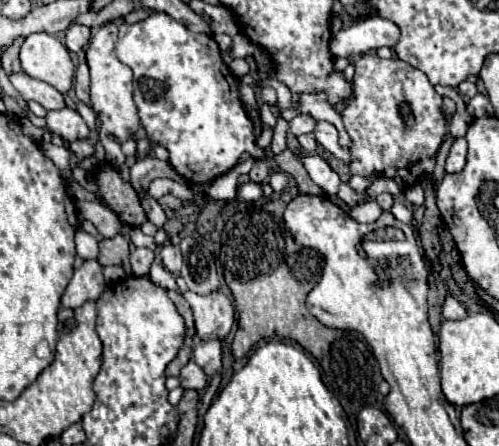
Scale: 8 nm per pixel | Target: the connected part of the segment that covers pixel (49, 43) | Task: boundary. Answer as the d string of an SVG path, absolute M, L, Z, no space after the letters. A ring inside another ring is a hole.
M30 34L20 48L22 70L42 82L48 82L62 94L72 88L74 64L68 48L52 34Z

